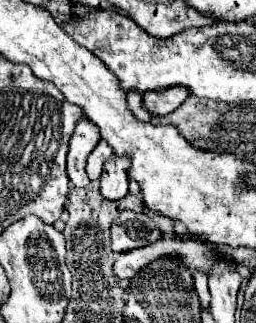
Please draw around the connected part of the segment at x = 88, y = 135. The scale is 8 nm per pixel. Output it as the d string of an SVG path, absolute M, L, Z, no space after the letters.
M84 119L76 125L70 137L70 151L68 151L68 177L76 187L86 187L90 183L88 175L84 173L86 157L92 153L96 143L100 141L100 131L92 121Z

